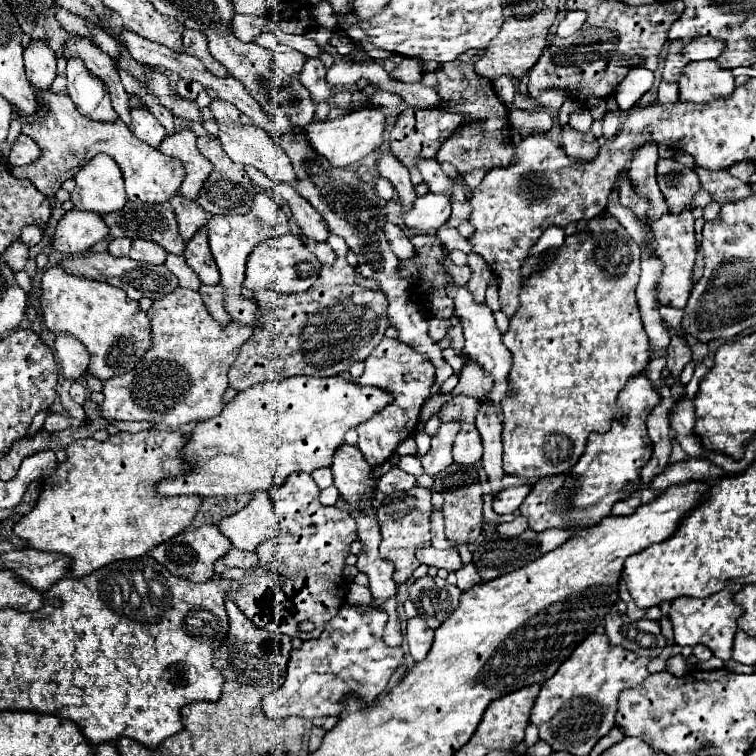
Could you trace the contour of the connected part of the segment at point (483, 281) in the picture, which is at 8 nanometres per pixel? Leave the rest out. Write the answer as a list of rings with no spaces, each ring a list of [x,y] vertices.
[[[477,253],[469,255],[469,267],[473,271],[467,287],[473,293],[473,297],[477,301],[485,301],[485,289],[489,285],[489,279],[493,277],[493,271],[489,269],[489,265],[483,261],[483,257],[479,257]]]

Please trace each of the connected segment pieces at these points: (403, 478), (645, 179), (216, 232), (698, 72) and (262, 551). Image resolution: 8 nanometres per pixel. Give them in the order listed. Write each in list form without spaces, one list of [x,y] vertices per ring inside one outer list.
[[[393,467],[391,471],[387,471],[385,475],[381,475],[377,479],[377,493],[383,493],[383,495],[405,493],[405,491],[413,489],[415,483],[417,483],[417,477]]]
[[[647,141],[647,145],[641,145],[627,169],[629,181],[635,189],[635,193],[643,195],[649,199],[649,209],[647,209],[647,221],[657,221],[663,213],[667,213],[667,203],[663,201],[663,195],[657,185],[655,177],[655,165],[657,165],[657,145],[653,141]]]
[[[259,191],[255,195],[255,201],[249,209],[249,213],[245,215],[215,215],[209,223],[209,245],[211,245],[211,253],[215,257],[215,263],[219,267],[221,273],[221,285],[227,291],[227,299],[225,299],[225,307],[231,315],[231,319],[245,323],[249,327],[255,327],[255,323],[259,321],[259,309],[255,301],[243,299],[241,297],[241,287],[243,287],[243,279],[245,279],[245,261],[249,257],[249,253],[265,239],[271,237],[279,237],[287,233],[287,223],[285,223],[285,215],[275,207],[275,201],[267,195],[267,191]]]
[[[714,60],[690,63],[679,79],[679,97],[695,105],[727,99],[733,89],[735,77],[732,70],[721,69]]]
[[[305,473],[289,475],[287,483],[279,489],[271,489],[269,495],[281,523],[281,531],[277,537],[255,549],[259,557],[259,569],[255,573],[247,571],[243,581],[233,581],[229,597],[249,621],[261,629],[269,629],[271,633],[297,637],[297,625],[301,621],[313,621],[315,631],[305,635],[305,639],[311,639],[325,629],[325,625],[345,603],[347,581],[343,579],[343,567],[351,543],[359,541],[355,533],[355,521],[351,521],[349,511],[321,505],[317,501],[319,487],[315,485],[313,477]]]

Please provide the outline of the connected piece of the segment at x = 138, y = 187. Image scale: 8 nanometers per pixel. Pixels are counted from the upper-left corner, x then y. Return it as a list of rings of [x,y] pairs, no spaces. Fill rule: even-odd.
[[[35,89],[35,95],[39,107],[47,107],[47,115],[51,117],[51,121],[33,121],[33,123],[23,121],[21,133],[29,135],[41,147],[43,163],[17,167],[13,171],[15,177],[29,179],[41,193],[53,197],[55,191],[61,187],[61,183],[71,179],[77,173],[77,169],[81,169],[95,155],[105,153],[121,167],[127,197],[131,201],[145,201],[145,203],[169,201],[177,193],[185,173],[179,159],[171,159],[161,151],[157,151],[155,147],[139,141],[123,121],[97,123],[79,115],[67,93],[53,93],[51,89]]]

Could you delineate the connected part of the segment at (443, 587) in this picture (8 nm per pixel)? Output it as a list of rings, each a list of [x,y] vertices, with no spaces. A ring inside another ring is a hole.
[[[423,577],[409,587],[409,597],[431,629],[437,629],[455,611],[459,595],[461,589],[441,577]]]

